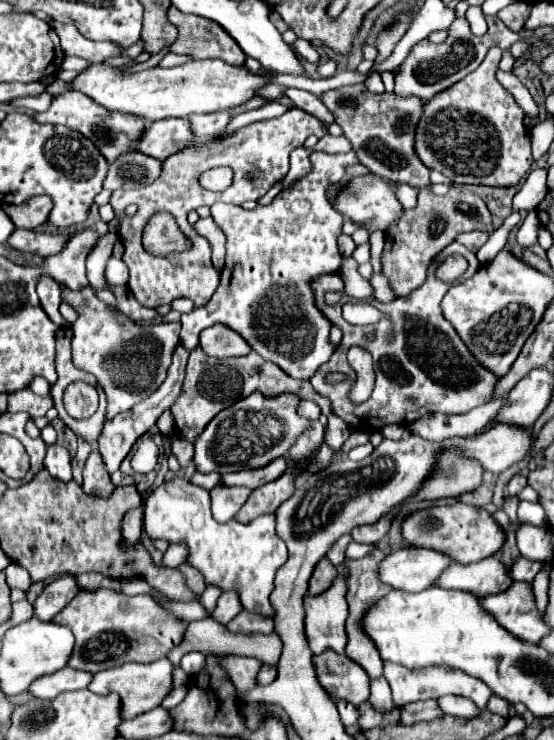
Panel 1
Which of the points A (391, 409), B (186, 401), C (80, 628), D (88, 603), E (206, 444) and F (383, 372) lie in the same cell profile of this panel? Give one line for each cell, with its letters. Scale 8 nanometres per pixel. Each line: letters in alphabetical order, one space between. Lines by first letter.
A F
B
C D
E

